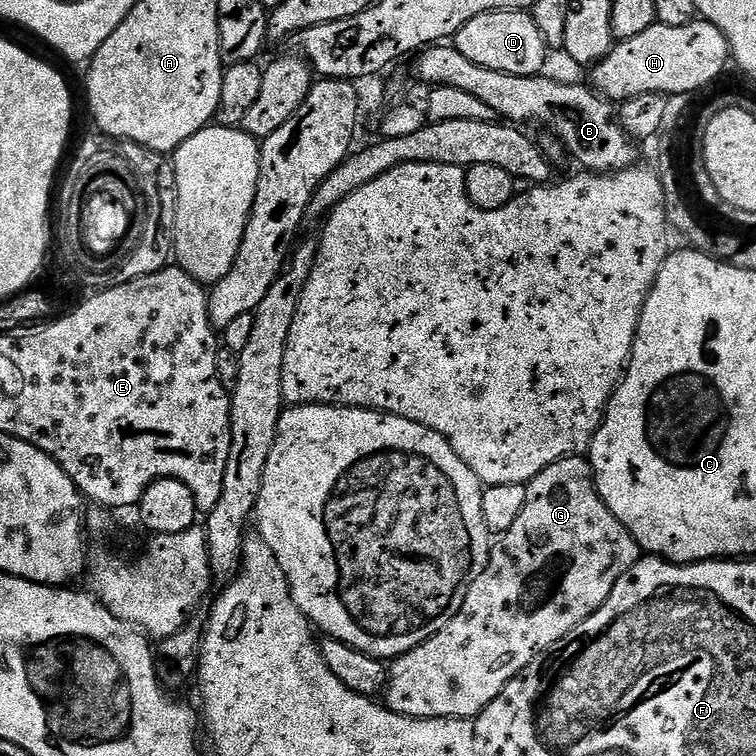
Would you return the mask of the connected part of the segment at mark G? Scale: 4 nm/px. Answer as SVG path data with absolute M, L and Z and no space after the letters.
M583 455L567 456L550 466L546 466L546 470L542 470L534 479L529 480L527 486L526 506L522 506L522 514L518 514L514 526L510 526L510 530L506 530L497 539L500 541L497 544L495 541L491 545L488 565L484 567L484 572L478 578L478 582L474 582L474 586L470 586L470 594L466 594L466 602L462 602L462 610L458 610L458 614L454 618L450 618L450 622L446 622L446 626L442 626L442 630L438 630L438 634L434 634L414 650L410 650L391 661L388 668L388 683L382 693L386 707L391 712L419 720L437 720L438 718L466 720L479 716L483 708L490 702L494 702L494 698L498 698L500 691L539 652L545 652L550 646L554 646L554 642L566 638L566 634L570 634L570 630L574 630L574 626L578 626L586 618L590 618L590 614L597 612L606 602L606 598L610 598L610 590L614 590L618 578L622 578L622 574L626 574L626 570L630 570L630 566L634 566L640 561L642 555L640 545L626 530L626 526L622 526L622 522L618 522L618 518L614 518L614 514L610 514L610 510L602 502L602 498L596 489L596 481L592 478L592 466Z

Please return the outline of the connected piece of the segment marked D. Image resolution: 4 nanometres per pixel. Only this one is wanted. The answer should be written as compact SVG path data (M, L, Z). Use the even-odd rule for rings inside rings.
M524 10L510 12L487 12L478 14L458 30L454 38L454 47L470 62L478 62L478 66L486 66L490 70L498 70L506 74L534 76L545 71L544 59L550 55L550 49L544 43L538 26L531 15Z

